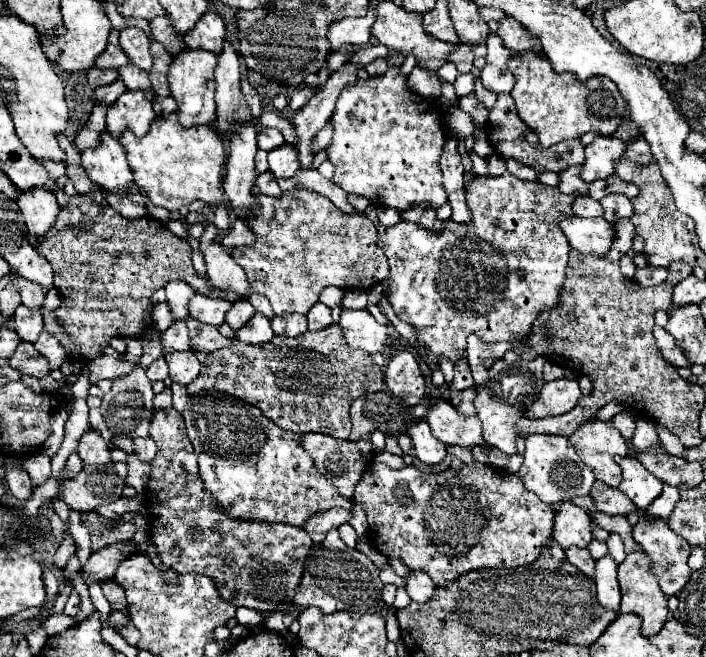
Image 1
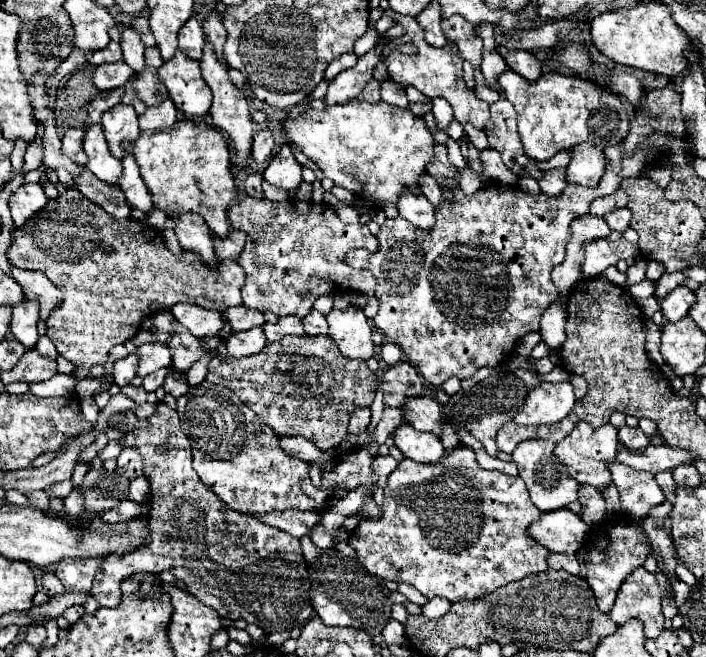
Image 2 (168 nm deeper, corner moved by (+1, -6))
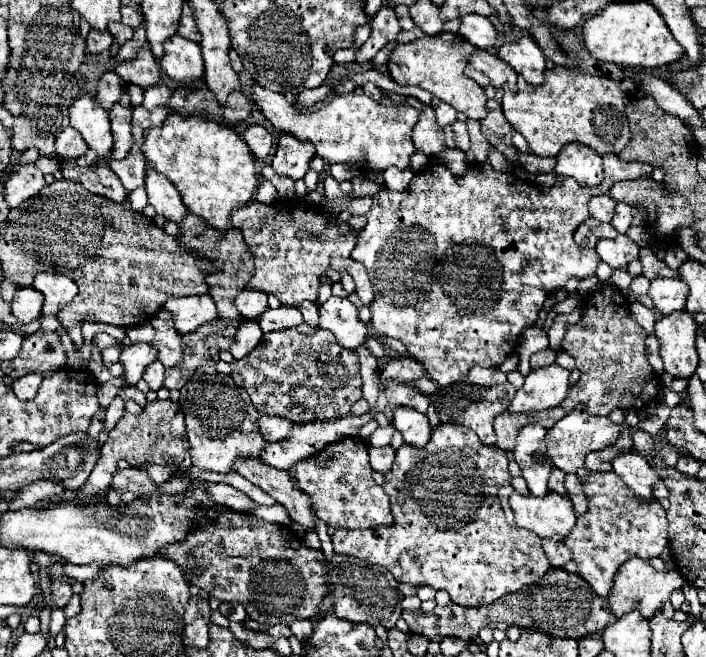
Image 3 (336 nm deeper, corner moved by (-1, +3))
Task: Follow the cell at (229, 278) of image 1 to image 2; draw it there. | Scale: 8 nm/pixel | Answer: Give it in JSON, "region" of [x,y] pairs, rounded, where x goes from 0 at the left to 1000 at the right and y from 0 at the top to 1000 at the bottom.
{"region":[[[245,323],[245,326],[239,326],[239,332],[251,335],[245,350],[251,356],[254,371],[262,381],[271,381],[271,384],[282,387],[290,396],[290,402],[305,408],[307,393],[302,387],[299,353],[296,353],[296,344],[290,341],[290,335],[276,323]]]}

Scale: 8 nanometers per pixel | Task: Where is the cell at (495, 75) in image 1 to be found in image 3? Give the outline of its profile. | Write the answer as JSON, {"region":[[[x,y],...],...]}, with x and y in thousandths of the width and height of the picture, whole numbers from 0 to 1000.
{"region":[[[676,20],[653,26],[650,50],[669,68],[684,75],[697,72],[705,55],[698,35],[690,26],[676,23]]]}

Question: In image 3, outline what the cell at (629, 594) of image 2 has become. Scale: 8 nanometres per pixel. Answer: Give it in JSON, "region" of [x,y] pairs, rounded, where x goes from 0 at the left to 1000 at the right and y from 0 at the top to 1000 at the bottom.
{"region":[[[897,848],[885,854],[871,875],[871,890],[863,903],[863,924],[871,933],[871,939],[885,936],[888,930],[905,930],[914,942],[919,942],[919,939],[928,939],[928,933],[939,930],[939,918],[950,909],[956,896],[965,896],[967,890],[970,890],[970,881],[959,866],[933,872],[919,860],[919,854]]]}

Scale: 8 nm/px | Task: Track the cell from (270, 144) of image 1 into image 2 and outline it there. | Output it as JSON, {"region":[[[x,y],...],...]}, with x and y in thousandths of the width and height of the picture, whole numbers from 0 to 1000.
{"region":[[[367,198],[361,207],[358,207],[358,222],[356,222],[356,240],[361,247],[375,247],[384,231],[390,225],[390,216],[387,216],[387,204],[384,198]]]}

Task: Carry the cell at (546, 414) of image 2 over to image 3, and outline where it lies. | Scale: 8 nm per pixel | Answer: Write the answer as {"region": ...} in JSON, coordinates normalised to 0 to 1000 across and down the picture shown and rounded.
{"region":[[[792,556],[755,562],[744,574],[741,589],[729,598],[721,626],[752,629],[752,626],[769,626],[795,616],[809,589],[806,571],[809,568]]]}

